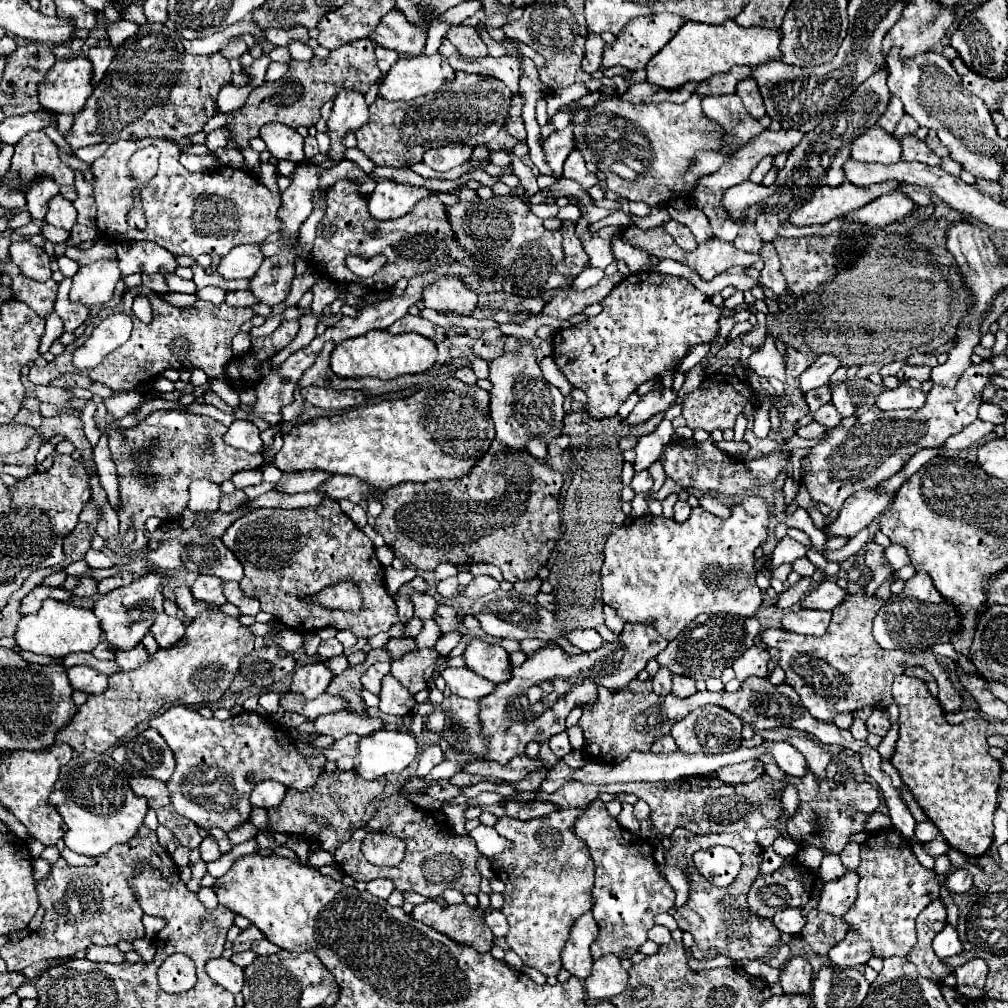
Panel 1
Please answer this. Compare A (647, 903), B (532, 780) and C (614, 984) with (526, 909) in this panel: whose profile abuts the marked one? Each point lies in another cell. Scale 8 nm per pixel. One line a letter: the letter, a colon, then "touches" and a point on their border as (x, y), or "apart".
A: touches (589, 854)
B: apart
C: apart

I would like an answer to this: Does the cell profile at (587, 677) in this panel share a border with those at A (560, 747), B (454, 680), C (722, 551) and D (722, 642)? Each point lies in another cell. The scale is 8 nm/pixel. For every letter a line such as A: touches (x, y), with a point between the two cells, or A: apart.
A: touches (555, 734)
B: touches (489, 693)
C: touches (655, 627)
D: touches (664, 648)

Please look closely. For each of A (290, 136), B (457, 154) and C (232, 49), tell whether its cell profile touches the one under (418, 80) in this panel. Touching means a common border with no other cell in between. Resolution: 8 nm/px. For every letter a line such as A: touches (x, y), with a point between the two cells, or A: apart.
A: apart
B: apart
C: apart

